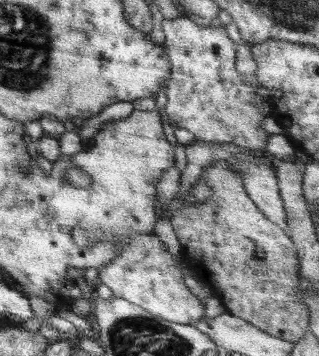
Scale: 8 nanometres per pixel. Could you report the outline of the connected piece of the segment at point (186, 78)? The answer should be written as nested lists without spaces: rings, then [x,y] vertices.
[[[187,16],[163,19],[161,30],[165,34],[164,50],[168,55],[172,71],[166,88],[167,103],[165,112],[175,127],[183,128],[194,134],[197,141],[205,142],[227,142],[237,144],[245,150],[260,153],[271,133],[263,129],[265,115],[260,108],[256,108],[259,101],[266,100],[265,97],[256,93],[253,83],[246,83],[235,69],[236,45],[228,37],[222,24],[214,23],[212,26],[201,27]]]

